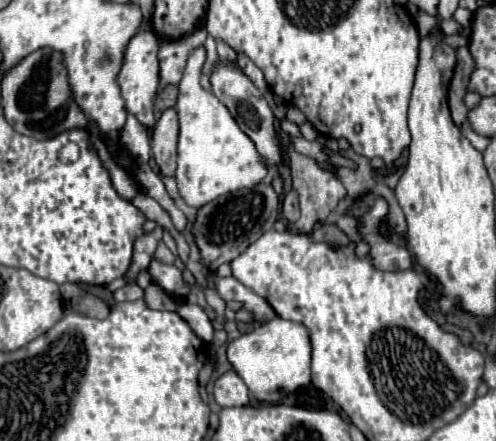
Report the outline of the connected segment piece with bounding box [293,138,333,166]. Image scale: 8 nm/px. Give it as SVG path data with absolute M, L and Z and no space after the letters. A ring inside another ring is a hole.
M293 138L295 140L295 150L297 152L301 152L301 154L305 154L305 156L311 156L311 158L315 158L317 162L329 162L331 166L333 166L333 162L331 162L331 158L327 156L327 152L323 150L323 146L315 140L315 142L309 142L309 140L305 140L305 138Z

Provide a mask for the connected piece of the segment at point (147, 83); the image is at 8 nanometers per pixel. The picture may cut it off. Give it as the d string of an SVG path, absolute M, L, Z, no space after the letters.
M137 32L125 46L125 54L123 54L123 64L117 76L119 88L121 88L121 96L125 100L125 106L131 114L137 116L137 120L149 128L149 124L155 124L155 116L153 116L153 98L155 92L159 88L159 62L157 62L157 50L159 50L159 42L155 38L153 32Z

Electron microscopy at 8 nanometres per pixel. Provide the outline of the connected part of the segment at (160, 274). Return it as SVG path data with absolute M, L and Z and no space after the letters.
M153 260L151 266L149 266L149 272L151 272L155 284L165 288L169 294L187 296L187 288L185 288L185 282L183 282L183 276L181 276L179 268L167 266L167 264L161 264L161 262Z

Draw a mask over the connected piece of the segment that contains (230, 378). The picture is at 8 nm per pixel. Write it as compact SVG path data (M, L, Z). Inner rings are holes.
M233 370L225 372L215 382L215 400L219 406L247 406L249 390L247 384Z

